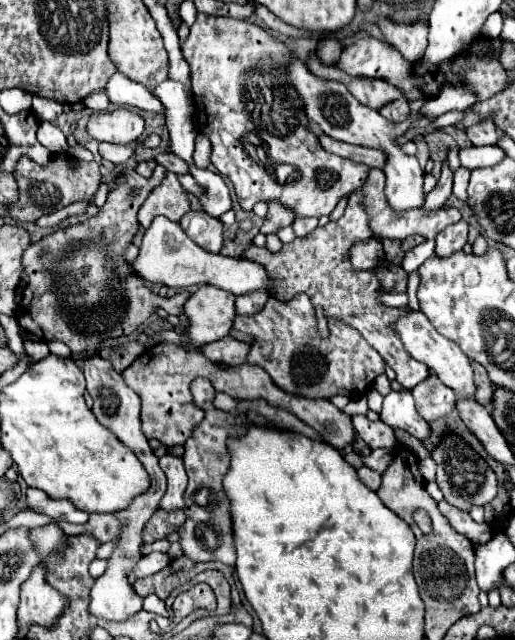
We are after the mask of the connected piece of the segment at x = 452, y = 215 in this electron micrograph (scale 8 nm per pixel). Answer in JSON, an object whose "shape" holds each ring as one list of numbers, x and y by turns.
{"shape":[[371,170,369,172,369,178,363,186,363,192,365,192,365,208,367,208,367,214,371,218,371,228,375,234,381,234,383,238,397,238,397,240,405,240,407,236,413,236,413,234,421,234,425,238,435,238,443,228,447,228,449,224,455,224,461,220,461,212,457,208,451,208,451,210,445,210,445,208,439,208,435,212,423,212,423,210,407,210,407,212,395,212,389,204,387,204,387,198,385,198,385,174,381,170]]}

